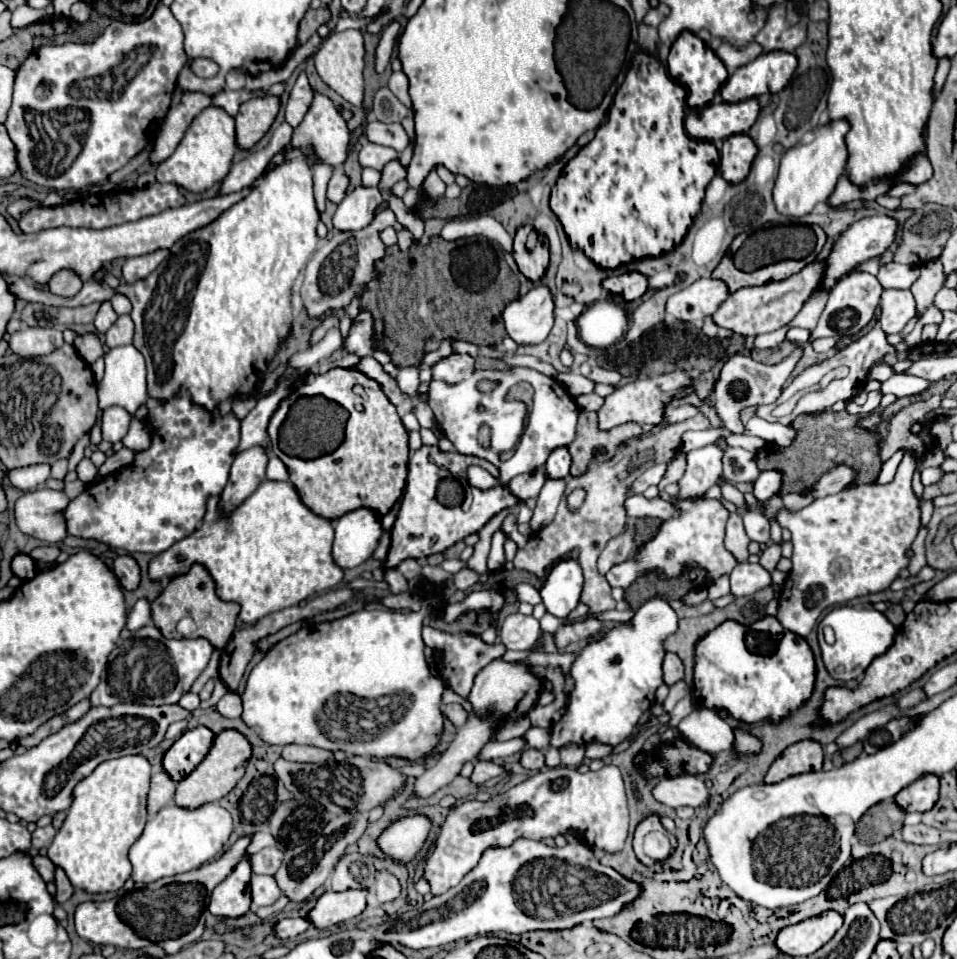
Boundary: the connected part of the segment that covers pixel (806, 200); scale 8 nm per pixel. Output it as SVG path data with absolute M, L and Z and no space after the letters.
M831 121L817 129L813 143L797 145L797 147L785 151L785 155L781 157L779 175L777 175L777 183L773 189L775 207L781 215L803 217L803 215L811 213L819 201L829 199L839 177L845 171L845 161L847 161L845 133L847 131L849 131L847 121Z

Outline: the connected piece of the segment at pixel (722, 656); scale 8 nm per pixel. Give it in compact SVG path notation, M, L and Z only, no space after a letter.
M771 615L755 621L755 625L739 625L737 621L723 621L723 625L719 625L717 629L713 629L711 633L707 633L699 645L697 645L697 653L695 653L695 685L693 685L693 695L699 701L699 705L709 707L709 709L727 709L731 717L743 721L743 723L757 723L761 719L771 719L771 721L779 721L781 717L789 715L793 709L797 709L803 701L807 701L813 693L813 683L815 683L815 661L813 661L813 653L809 649L807 643L799 643L799 637L787 629L783 629L783 625L779 625L779 621Z

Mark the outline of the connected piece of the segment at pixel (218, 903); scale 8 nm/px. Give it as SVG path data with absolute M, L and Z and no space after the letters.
M241 861L233 873L223 879L209 897L209 911L215 917L241 917L249 911L251 905L251 865L249 861Z

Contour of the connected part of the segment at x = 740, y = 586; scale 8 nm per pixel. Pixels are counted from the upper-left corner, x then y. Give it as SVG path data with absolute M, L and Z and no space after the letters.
M739 563L731 575L731 595L735 597L743 597L743 595L751 595L767 585L771 585L771 573L767 569L763 569L759 563Z

